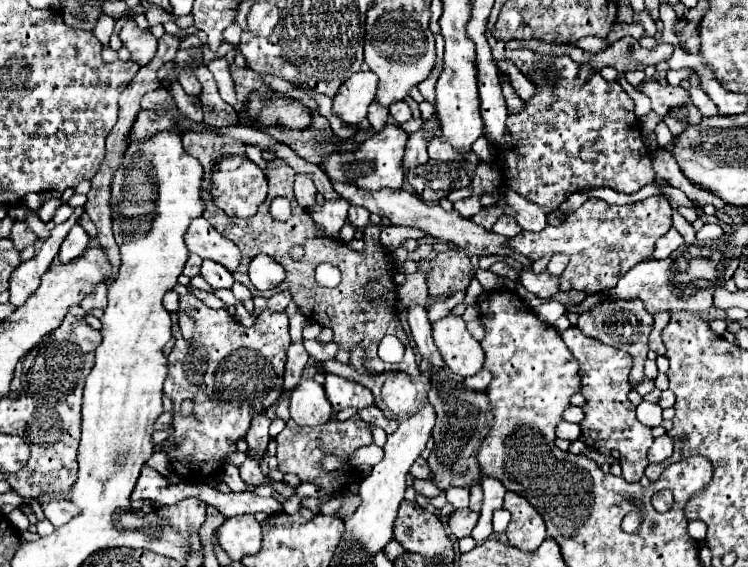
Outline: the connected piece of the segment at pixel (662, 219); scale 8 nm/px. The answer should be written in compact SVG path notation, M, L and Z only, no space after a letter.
M648 197L646 201L612 207L602 199L588 199L580 209L566 217L558 227L546 227L540 233L524 231L510 239L510 247L530 259L552 257L566 253L570 257L568 267L560 275L560 291L586 291L600 293L616 287L618 279L628 273L636 263L646 261L654 251L654 243L672 227L672 207L666 197Z

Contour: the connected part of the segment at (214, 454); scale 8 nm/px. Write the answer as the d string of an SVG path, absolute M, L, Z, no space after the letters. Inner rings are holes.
M192 293L182 295L182 297L180 297L180 305L182 305L182 311L184 311L184 313L192 313L196 331L194 331L192 341L186 343L184 337L180 335L178 315L172 313L172 335L174 335L174 341L176 341L176 343L174 343L174 347L172 347L172 351L170 351L170 357L168 357L168 377L166 377L166 381L164 381L164 393L174 401L174 425L172 425L172 431L174 431L174 433L172 433L170 439L166 439L166 441L162 443L162 451L168 453L168 459L170 459L170 463L172 463L174 473L178 473L180 477L184 477L186 481L204 481L204 479L212 477L214 473L218 473L218 469L220 469L220 465L224 465L224 457L226 457L228 453L236 451L236 445L234 445L230 439L242 439L242 437L246 435L248 423L252 421L252 415L258 415L260 411L266 411L270 405L276 405L278 397L282 395L282 375L284 375L284 365L286 365L286 351L288 351L288 347L290 347L292 341L290 341L290 333L288 333L288 317L286 317L286 313L270 313L270 311L264 311L264 313L260 313L258 321L256 321L252 327L242 327L234 317L228 315L226 309L210 309L210 307L206 307L198 297L194 297ZM184 399L194 401L194 413L188 415L188 417L182 417L182 415L180 415L180 403L182 403ZM196 415L200 415L202 421L196 421ZM172 441L176 443L176 447L170 447Z

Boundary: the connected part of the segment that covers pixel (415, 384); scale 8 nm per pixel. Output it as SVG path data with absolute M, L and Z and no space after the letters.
M330 359L330 361L324 361L324 373L334 373L334 375L340 375L340 377L346 377L350 381L356 381L364 387L368 387L374 397L376 397L376 405L386 413L386 417L402 423L406 421L408 417L416 415L426 403L428 403L428 391L432 387L432 381L430 381L430 375L418 375L418 377L408 377L404 373L380 373L380 375L374 375L374 377L368 377L360 371L356 371L350 363L340 363L336 359Z

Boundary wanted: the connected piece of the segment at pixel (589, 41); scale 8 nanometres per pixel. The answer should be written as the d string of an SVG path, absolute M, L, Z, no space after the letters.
M582 37L582 39L578 39L578 41L570 43L570 45L576 45L576 47L580 47L580 49L592 51L592 53L602 51L602 49L606 49L606 47L608 47L606 39L598 39L598 37Z

